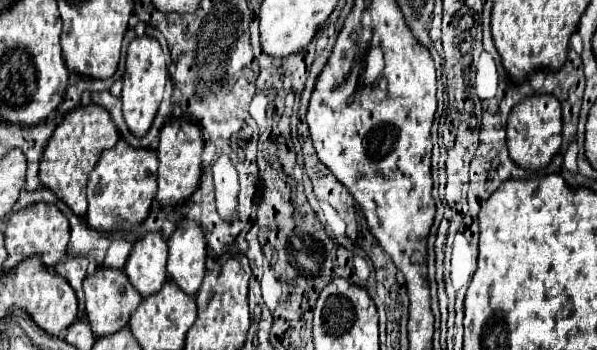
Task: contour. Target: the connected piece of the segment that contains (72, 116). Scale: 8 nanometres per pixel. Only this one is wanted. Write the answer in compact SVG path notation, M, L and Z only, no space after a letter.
M97 104L77 106L73 112L65 114L65 120L55 128L53 136L49 138L45 152L39 164L39 180L43 186L49 186L73 212L83 216L87 212L87 198L85 198L85 184L89 172L97 164L103 150L113 148L119 140L119 132L113 124L109 112Z

